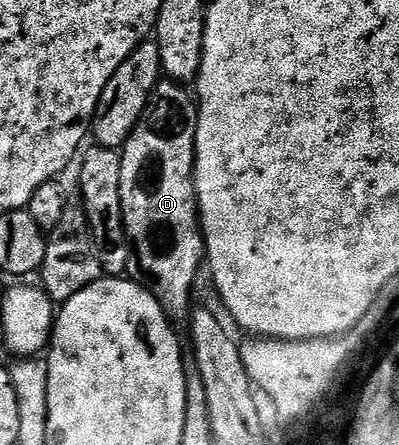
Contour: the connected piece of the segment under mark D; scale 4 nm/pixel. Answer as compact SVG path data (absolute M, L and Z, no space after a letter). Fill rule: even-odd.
M159 80L150 93L150 103L144 108L142 119L136 124L132 136L121 147L120 200L126 238L130 242L130 259L126 274L131 282L143 286L160 304L171 320L189 319L192 313L190 297L194 294L194 281L198 278L198 265L204 262L202 223L198 217L198 194L194 190L194 149L198 108L185 85L173 80Z

